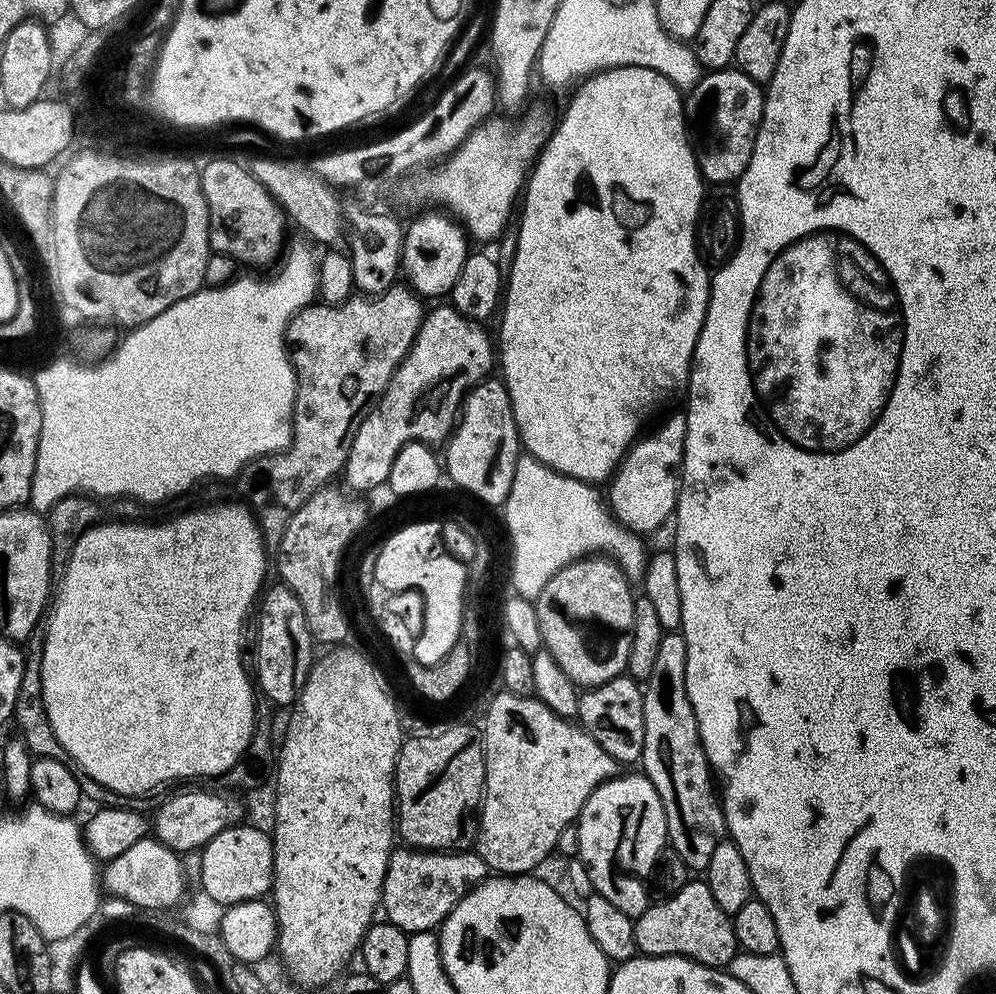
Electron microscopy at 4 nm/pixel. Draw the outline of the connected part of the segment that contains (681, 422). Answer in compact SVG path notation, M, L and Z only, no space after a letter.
M683 411L666 417L649 436L644 434L637 439L612 473L606 503L612 515L632 532L652 532L673 519L676 499L680 497L680 469L684 467L687 425L688 417Z

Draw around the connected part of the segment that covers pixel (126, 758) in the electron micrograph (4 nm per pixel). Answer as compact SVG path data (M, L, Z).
M216 504L213 508L196 508L193 512L184 512L181 516L166 521L165 524L95 523L87 529L83 537L72 544L71 555L66 560L68 565L64 568L64 579L61 582L59 579L55 585L54 599L46 616L48 629L43 629L42 632L44 653L40 673L48 721L58 742L66 750L68 760L80 772L90 774L94 782L114 790L122 798L152 792L171 780L192 780L195 776L223 777L224 773L244 759L248 744L256 732L257 693L250 676L248 681L244 664L240 661L240 631L244 628L248 607L255 602L260 587L261 592L265 587L264 571L270 568L270 556L251 508L240 504Z

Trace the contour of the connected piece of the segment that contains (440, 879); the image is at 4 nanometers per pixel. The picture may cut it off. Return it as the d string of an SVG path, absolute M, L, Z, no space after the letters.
M406 846L399 847L395 849L392 853L391 858L388 860L388 868L386 878L383 880L383 894L381 896L381 907L386 912L387 921L391 924L398 926L402 931L407 932L409 935L420 932L433 931L436 927L439 927L443 923L445 917L452 912L453 906L461 900L469 888L479 884L484 879L487 879L490 869L483 862L480 855L478 855L474 850L457 850L454 852L427 852L424 849L410 849Z

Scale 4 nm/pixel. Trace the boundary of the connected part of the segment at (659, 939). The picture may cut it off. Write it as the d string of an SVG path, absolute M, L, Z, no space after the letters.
M700 878L689 879L678 894L649 903L647 910L635 917L634 938L641 956L685 956L708 968L727 969L728 963L738 956L732 917L714 902L710 886Z

